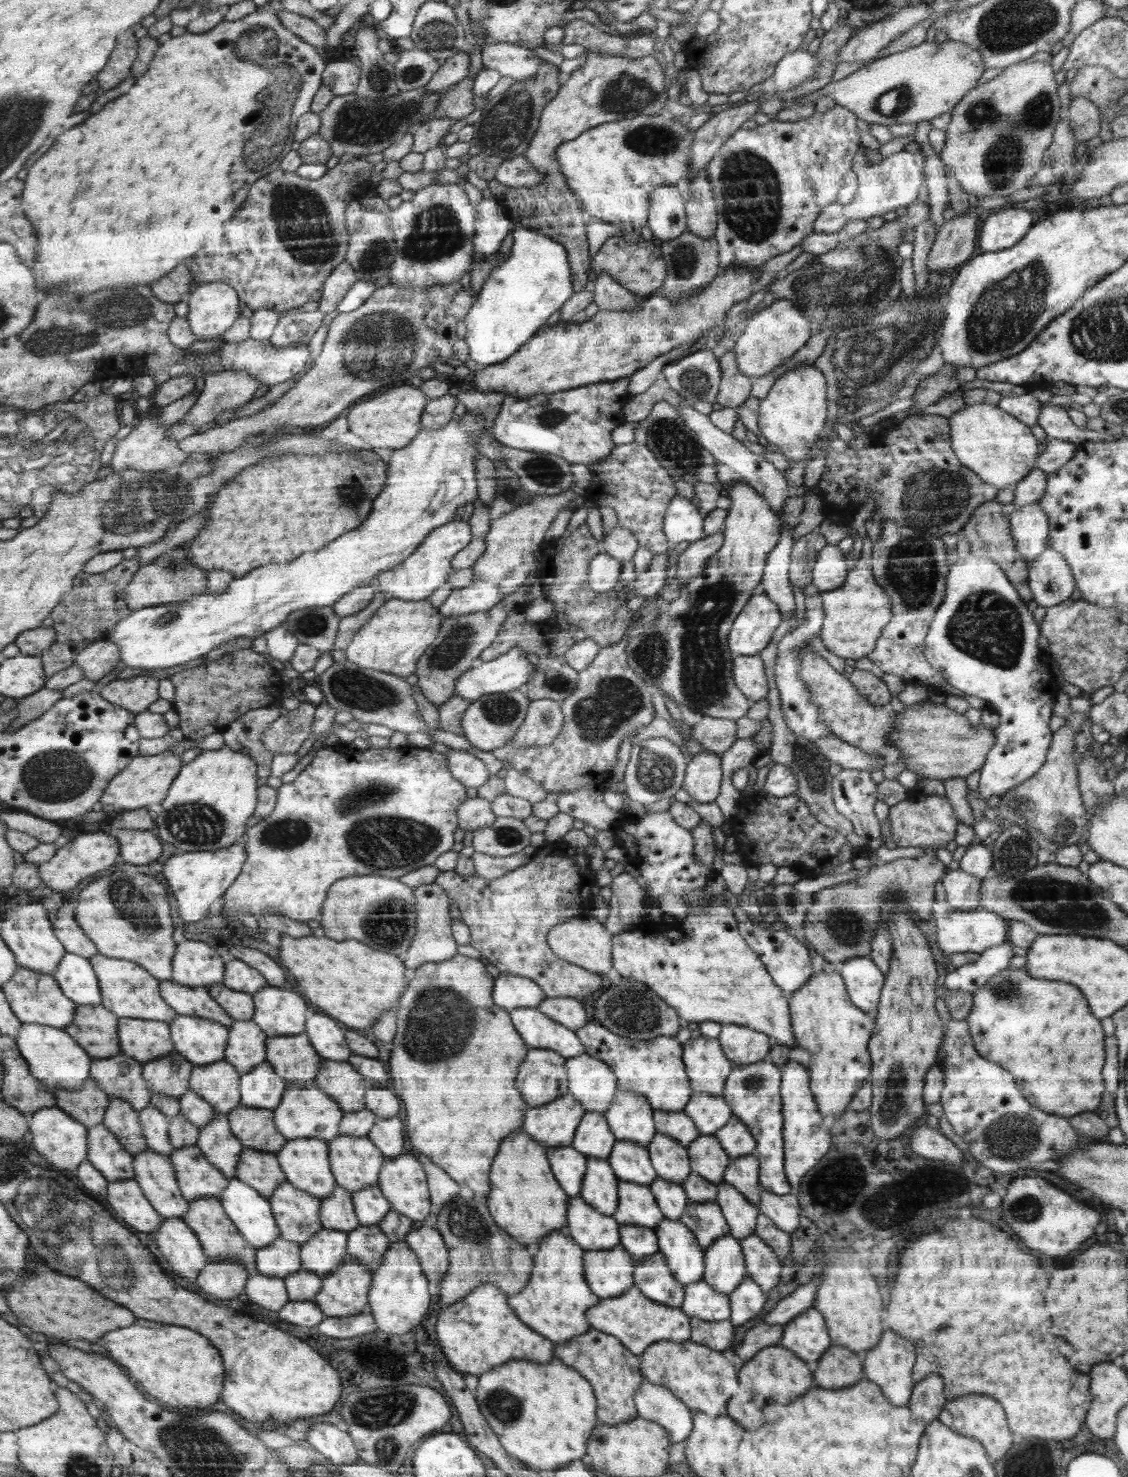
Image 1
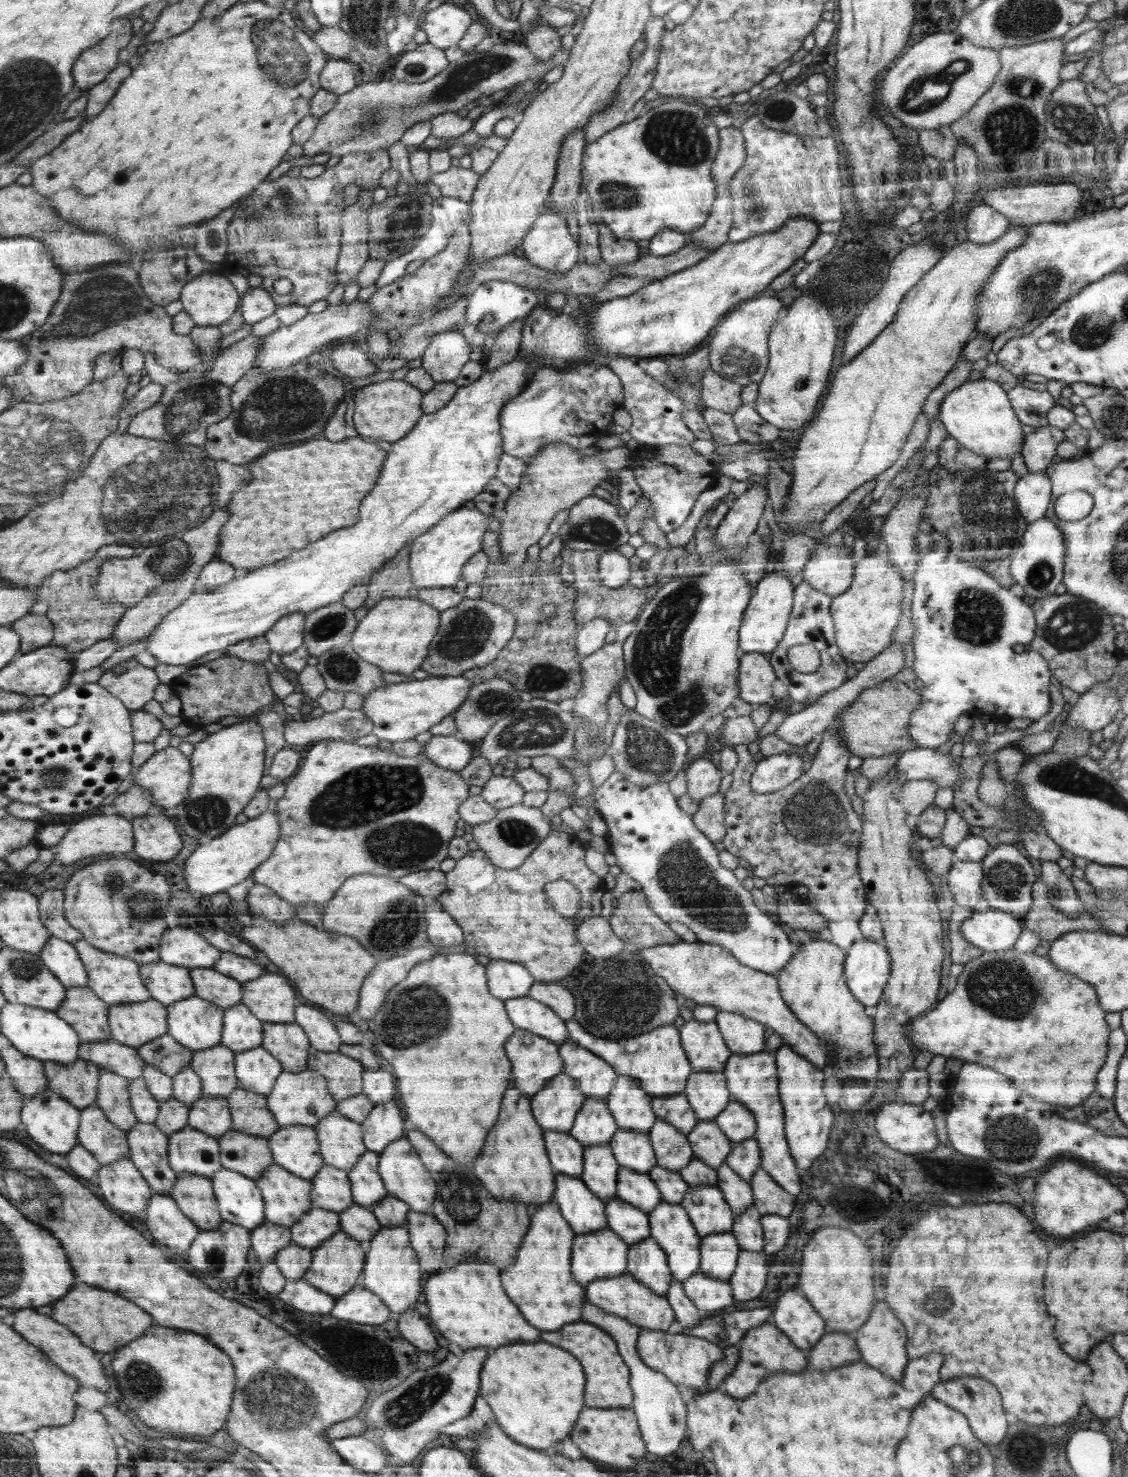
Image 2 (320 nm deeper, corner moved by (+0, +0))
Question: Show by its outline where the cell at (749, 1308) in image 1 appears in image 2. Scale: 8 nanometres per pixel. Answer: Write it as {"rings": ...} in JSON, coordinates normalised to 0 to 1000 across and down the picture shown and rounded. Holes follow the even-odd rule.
{"rings":[[[658,846],[655,848],[652,861],[645,867],[648,869],[649,876],[654,882],[661,882],[670,879],[679,869],[681,861],[681,851],[674,848]]]}

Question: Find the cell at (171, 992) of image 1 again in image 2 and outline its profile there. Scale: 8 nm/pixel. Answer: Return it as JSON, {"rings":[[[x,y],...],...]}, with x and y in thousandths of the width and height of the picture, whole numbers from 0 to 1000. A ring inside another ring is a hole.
{"rings":[[[142,650],[137,653],[124,653],[123,659],[127,661],[134,676],[148,682],[154,678],[173,674],[174,668],[165,655],[150,653]]]}

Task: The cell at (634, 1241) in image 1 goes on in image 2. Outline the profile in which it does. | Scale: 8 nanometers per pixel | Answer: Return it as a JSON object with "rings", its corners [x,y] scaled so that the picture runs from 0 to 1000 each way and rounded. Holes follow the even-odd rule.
{"rings":[[[548,809],[537,814],[539,831],[550,836],[559,844],[577,838],[576,823],[553,814]]]}

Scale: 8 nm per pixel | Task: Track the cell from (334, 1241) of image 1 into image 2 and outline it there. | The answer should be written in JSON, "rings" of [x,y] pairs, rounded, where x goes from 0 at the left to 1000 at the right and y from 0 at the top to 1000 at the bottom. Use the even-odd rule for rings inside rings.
{"rings":[[[278,816],[277,819],[256,832],[261,842],[279,846],[303,833],[301,822]]]}

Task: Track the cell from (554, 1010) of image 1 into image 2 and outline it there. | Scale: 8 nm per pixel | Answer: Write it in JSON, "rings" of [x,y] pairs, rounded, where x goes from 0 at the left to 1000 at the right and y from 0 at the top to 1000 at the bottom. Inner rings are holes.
{"rings":[[[474,665],[471,668],[470,676],[476,678],[480,678],[483,681],[488,682],[496,689],[505,691],[510,689],[512,683],[509,680],[509,674],[498,669],[495,665]]]}

